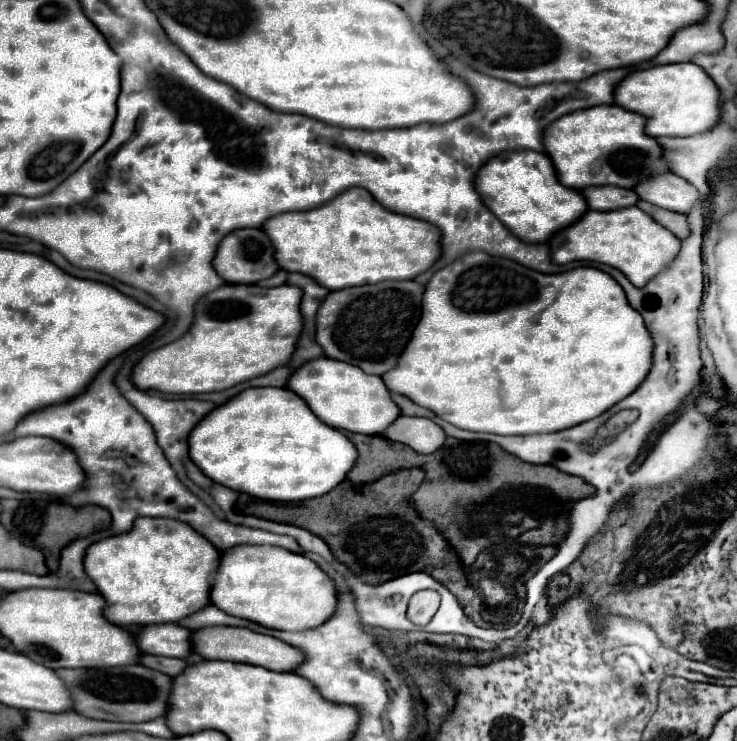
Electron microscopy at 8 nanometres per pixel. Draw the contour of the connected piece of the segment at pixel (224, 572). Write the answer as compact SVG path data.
M237 545L219 555L219 563L211 573L211 603L233 617L255 621L263 627L301 631L317 627L327 615L331 615L331 611L335 611L335 587L311 559L299 553L289 553L287 549L271 545Z

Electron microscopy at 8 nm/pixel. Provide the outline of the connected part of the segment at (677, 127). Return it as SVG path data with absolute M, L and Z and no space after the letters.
M695 63L655 65L629 73L615 87L615 103L647 119L645 133L651 137L689 137L707 131L719 119L719 89Z

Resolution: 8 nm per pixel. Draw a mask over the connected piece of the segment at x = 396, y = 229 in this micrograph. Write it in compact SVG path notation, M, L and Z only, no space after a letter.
M349 187L341 195L333 197L329 203L323 203L303 213L279 213L273 219L267 219L261 229L271 239L275 247L275 261L281 269L303 273L315 279L319 285L327 287L329 291L379 281L415 279L439 259L437 227L431 227L431 223L425 223L415 217L405 217L387 211L385 207L375 203L375 199L363 187Z

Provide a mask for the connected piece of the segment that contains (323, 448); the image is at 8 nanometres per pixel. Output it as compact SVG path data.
M251 387L219 405L207 419L195 425L195 431L189 435L189 447L191 461L215 483L257 499L283 503L305 501L329 493L345 479L357 459L357 449L341 431L325 425L299 395L277 387Z

